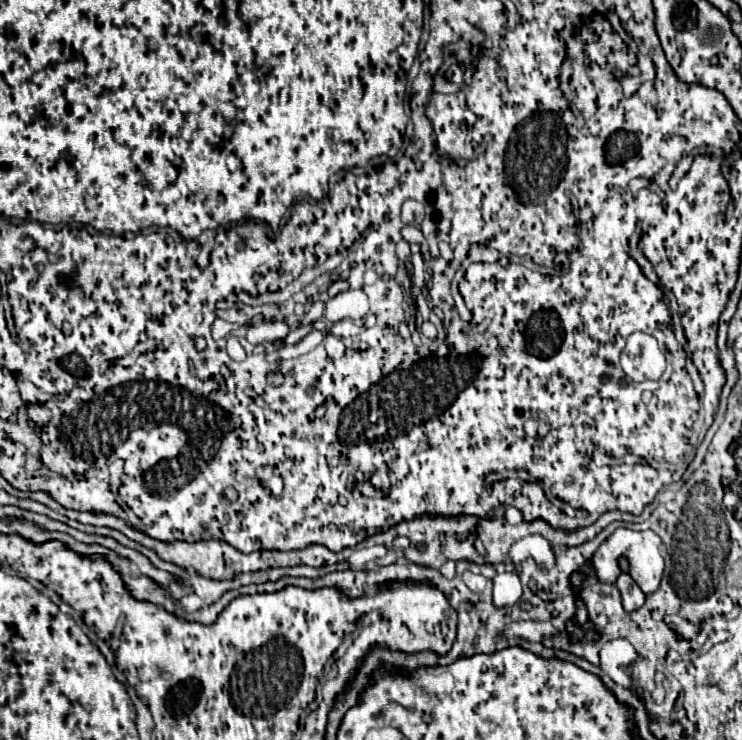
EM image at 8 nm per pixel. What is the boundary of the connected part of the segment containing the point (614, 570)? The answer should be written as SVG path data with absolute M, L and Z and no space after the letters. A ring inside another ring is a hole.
M619 527L605 543L599 545L599 549L593 553L593 557L589 561L589 567L593 569L595 577L601 579L601 583L615 583L617 581L617 577L621 573L619 565L617 565L617 559L621 555L629 559L631 577L641 587L641 591L645 595L655 593L659 589L661 575L663 575L663 555L661 555L661 539L659 539L659 535L653 533L653 531L631 531L627 527ZM649 563L651 563L651 569L649 569Z

